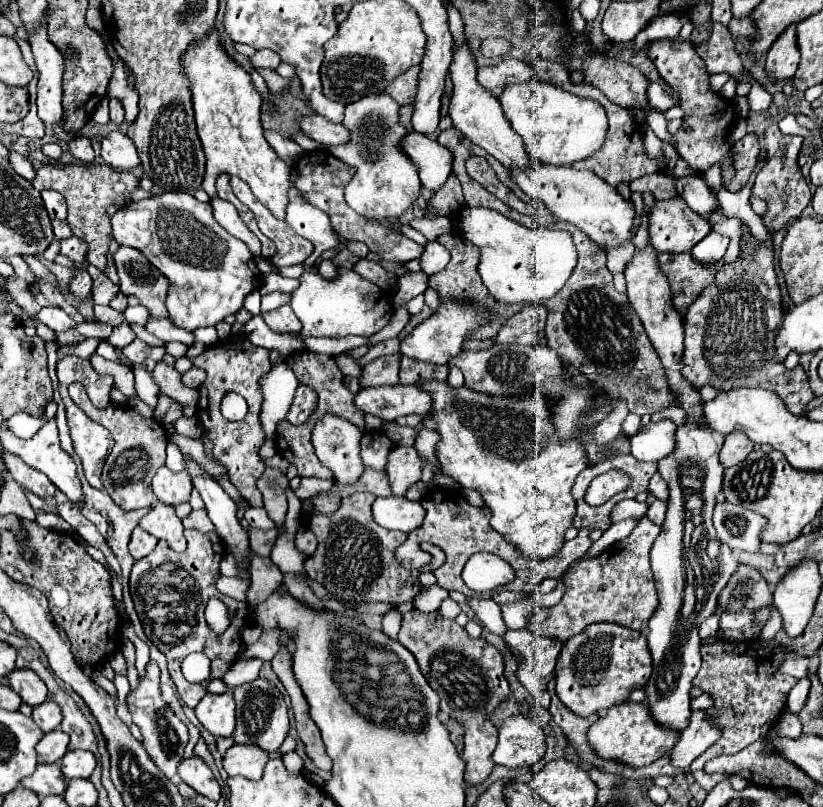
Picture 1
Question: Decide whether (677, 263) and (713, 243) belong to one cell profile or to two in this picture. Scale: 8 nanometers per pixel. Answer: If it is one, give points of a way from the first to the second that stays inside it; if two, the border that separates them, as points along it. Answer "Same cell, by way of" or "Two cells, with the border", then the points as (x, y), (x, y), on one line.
Two cells, with the border (692, 251), (694, 258), (703, 263), (716, 263), (720, 258), (724, 257)

